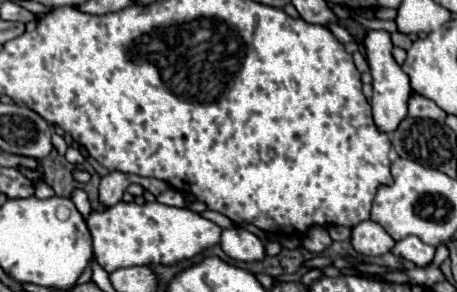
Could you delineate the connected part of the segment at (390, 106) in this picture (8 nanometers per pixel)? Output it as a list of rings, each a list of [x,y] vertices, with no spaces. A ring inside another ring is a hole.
[[[369,30],[365,36],[365,50],[367,50],[367,62],[371,68],[373,76],[373,98],[371,98],[371,108],[373,108],[373,120],[379,132],[391,134],[397,130],[397,126],[403,122],[407,116],[407,100],[411,96],[411,86],[409,86],[409,76],[401,70],[401,66],[393,60],[391,56],[391,38],[389,32],[383,30]]]

